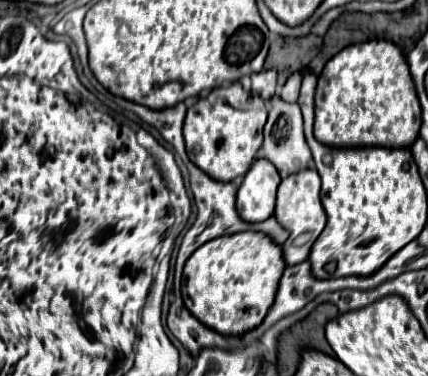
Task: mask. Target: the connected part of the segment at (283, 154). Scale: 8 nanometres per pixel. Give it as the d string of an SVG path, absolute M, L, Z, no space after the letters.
M273 97L263 135L265 135L263 157L275 165L281 179L313 167L313 157L311 157L311 149L307 147L307 141L303 135L303 117L301 117L301 109L297 103L281 103L279 97Z

